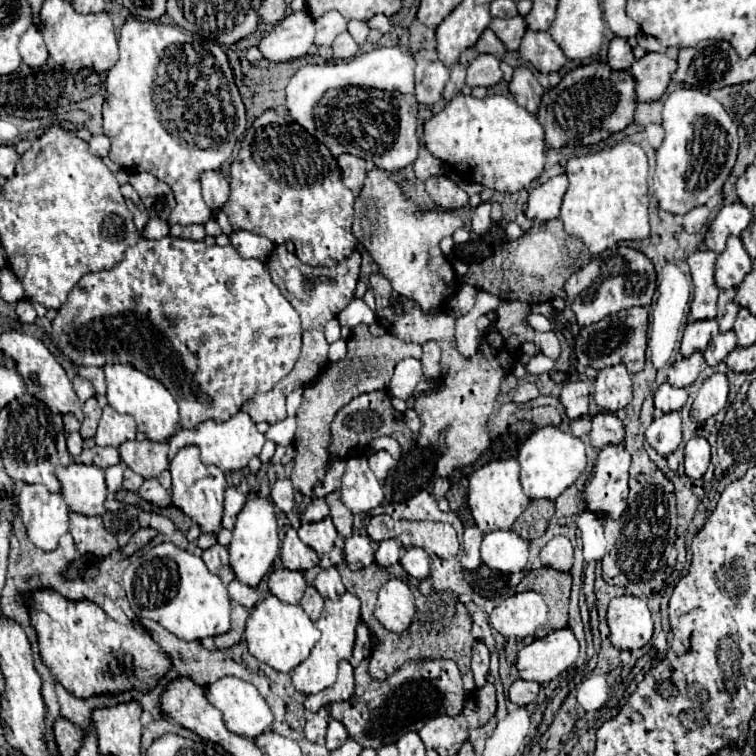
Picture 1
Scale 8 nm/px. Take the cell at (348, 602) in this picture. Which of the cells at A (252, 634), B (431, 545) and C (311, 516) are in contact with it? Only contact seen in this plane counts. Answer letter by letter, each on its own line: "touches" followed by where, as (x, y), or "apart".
A: touches (310, 649)
B: apart
C: apart

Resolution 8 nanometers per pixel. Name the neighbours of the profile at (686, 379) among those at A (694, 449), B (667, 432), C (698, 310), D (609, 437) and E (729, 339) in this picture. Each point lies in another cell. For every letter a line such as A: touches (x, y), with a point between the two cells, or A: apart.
A: apart
B: apart
C: apart
D: apart
E: touches (704, 360)

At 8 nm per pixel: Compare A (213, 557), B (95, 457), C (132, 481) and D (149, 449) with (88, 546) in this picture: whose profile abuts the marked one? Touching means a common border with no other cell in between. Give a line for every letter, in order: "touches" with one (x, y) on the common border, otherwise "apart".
A: apart
B: apart
C: apart
D: apart

